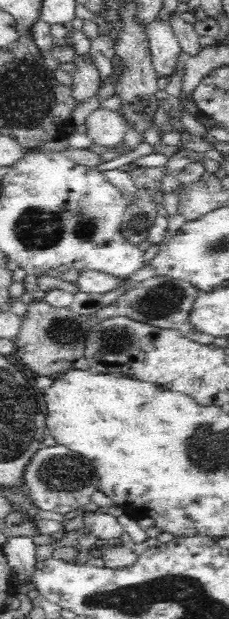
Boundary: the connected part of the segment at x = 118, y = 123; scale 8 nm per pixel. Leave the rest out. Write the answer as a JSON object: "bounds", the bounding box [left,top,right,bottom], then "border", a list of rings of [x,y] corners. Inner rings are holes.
{"bounds":[85,106,128,148],"border":[[[99,106],[86,116],[85,134],[92,143],[98,146],[116,148],[119,143],[123,142],[128,132],[128,125],[124,117],[120,110],[110,110],[110,108]]]}

